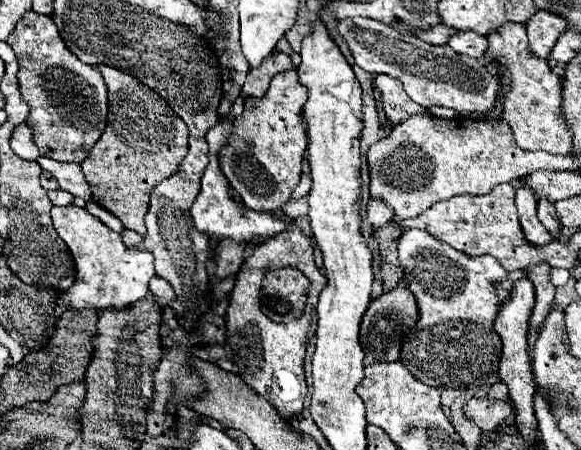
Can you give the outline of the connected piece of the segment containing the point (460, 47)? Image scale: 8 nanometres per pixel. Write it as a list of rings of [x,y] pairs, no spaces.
[[[458,32],[450,38],[448,46],[452,46],[458,54],[466,54],[472,58],[484,58],[486,48],[488,48],[488,40],[480,34],[472,34],[472,32]]]

